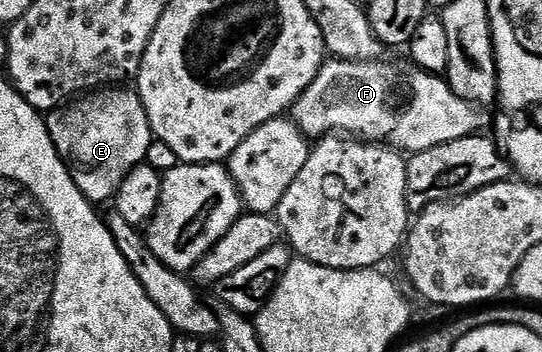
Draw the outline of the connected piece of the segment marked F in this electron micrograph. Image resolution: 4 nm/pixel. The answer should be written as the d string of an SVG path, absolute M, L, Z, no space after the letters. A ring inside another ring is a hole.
M327 58L316 81L295 101L292 122L314 141L345 133L372 143L387 143L403 153L460 141L483 130L485 110L456 97L443 76L386 62Z

